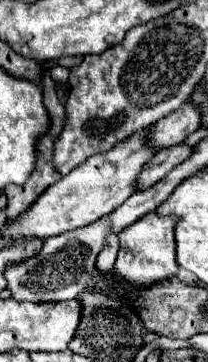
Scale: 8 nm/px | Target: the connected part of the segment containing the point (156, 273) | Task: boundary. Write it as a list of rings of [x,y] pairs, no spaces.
[[[154,212],[144,214],[144,218],[136,220],[128,228],[120,232],[120,252],[114,266],[114,276],[120,280],[126,280],[132,286],[144,288],[154,282],[172,278],[178,274],[178,262],[176,262],[176,240],[174,240],[174,228],[176,228],[176,216],[160,216]]]

